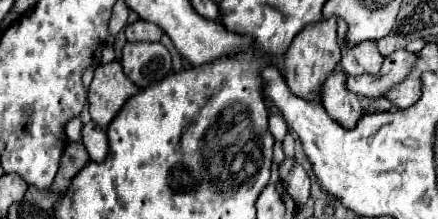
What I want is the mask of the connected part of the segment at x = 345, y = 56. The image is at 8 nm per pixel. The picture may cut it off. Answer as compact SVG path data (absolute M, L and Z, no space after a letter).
M338 21L338 47L340 47L340 67L348 75L376 73L382 67L384 57L378 53L374 41L358 43L354 47L346 45L346 23Z

